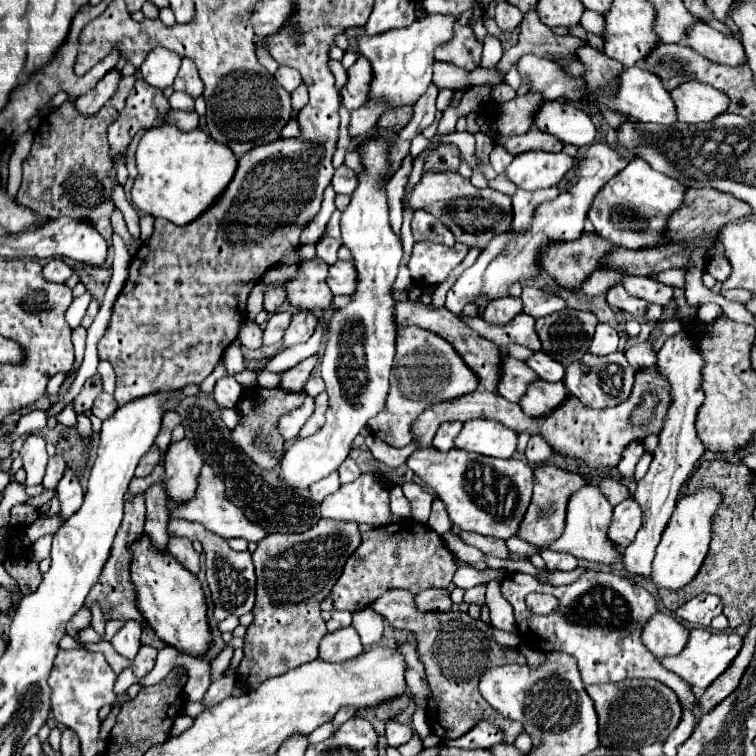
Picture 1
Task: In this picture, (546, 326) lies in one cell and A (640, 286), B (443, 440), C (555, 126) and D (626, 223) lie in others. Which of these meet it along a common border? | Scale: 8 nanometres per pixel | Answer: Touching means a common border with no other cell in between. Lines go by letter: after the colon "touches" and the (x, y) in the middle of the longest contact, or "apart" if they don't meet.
A: apart
B: apart
C: apart
D: apart

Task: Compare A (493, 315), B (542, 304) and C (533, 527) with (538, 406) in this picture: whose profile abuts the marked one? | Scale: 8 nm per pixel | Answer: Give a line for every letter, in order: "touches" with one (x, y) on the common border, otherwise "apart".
A: apart
B: apart
C: apart

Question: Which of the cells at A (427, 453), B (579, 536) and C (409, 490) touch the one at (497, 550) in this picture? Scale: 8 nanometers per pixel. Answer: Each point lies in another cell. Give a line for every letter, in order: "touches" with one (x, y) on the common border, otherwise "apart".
A: touches (483, 534)
B: apart
C: apart

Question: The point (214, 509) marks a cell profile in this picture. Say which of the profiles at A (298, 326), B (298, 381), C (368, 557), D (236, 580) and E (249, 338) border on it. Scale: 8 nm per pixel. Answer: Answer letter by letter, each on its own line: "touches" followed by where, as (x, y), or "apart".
A: apart
B: apart
C: apart
D: touches (202, 525)
E: apart

